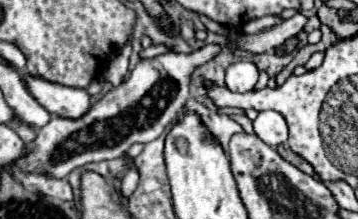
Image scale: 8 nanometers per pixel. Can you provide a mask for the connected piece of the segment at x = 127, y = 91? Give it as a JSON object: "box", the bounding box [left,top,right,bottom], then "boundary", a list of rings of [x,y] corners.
{"box":[16,43,222,179],"boundary":[[[206,43],[192,53],[166,53],[152,59],[142,59],[130,77],[96,101],[84,117],[52,117],[50,123],[38,131],[38,137],[28,143],[30,155],[16,161],[16,167],[26,173],[48,173],[54,179],[64,179],[72,169],[90,161],[124,157],[132,143],[150,143],[158,139],[186,105],[194,69],[214,59],[220,51],[222,45]]]}

